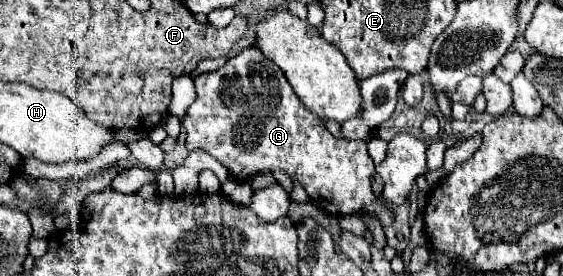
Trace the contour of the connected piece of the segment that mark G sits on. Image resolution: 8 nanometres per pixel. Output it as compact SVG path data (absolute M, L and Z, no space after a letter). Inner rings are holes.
M255 46L245 48L245 50L239 52L237 56L229 58L229 62L227 62L223 68L195 76L195 88L197 88L197 100L189 106L189 110L187 110L185 118L183 118L183 126L185 126L185 130L187 130L187 150L205 150L205 152L211 154L213 158L217 158L217 160L229 170L229 174L231 174L233 178L237 178L237 180L247 180L247 178L251 178L251 176L255 176L255 174L273 172L273 170L277 170L277 168L279 168L279 170L285 170L291 178L297 178L297 180L301 182L301 186L305 188L305 192L309 194L309 198L311 198L321 210L325 210L327 214L331 214L331 216L373 214L375 218L383 220L383 222L381 222L383 228L389 228L389 226L393 224L393 220L395 220L395 208L389 206L389 204L385 204L385 202L373 192L373 188L371 188L371 176L373 176L375 170L373 170L373 160L371 160L371 156L367 154L367 142L365 142L365 140L339 140L339 138L335 138L335 136L323 126L325 120L321 120L321 116L313 116L313 112L309 112L309 110L301 104L301 100L297 100L297 94L293 92L289 80L285 80L285 74L281 72L281 68L277 68L277 64L273 64L271 60L267 60L267 58L261 54L259 48L255 48Z

